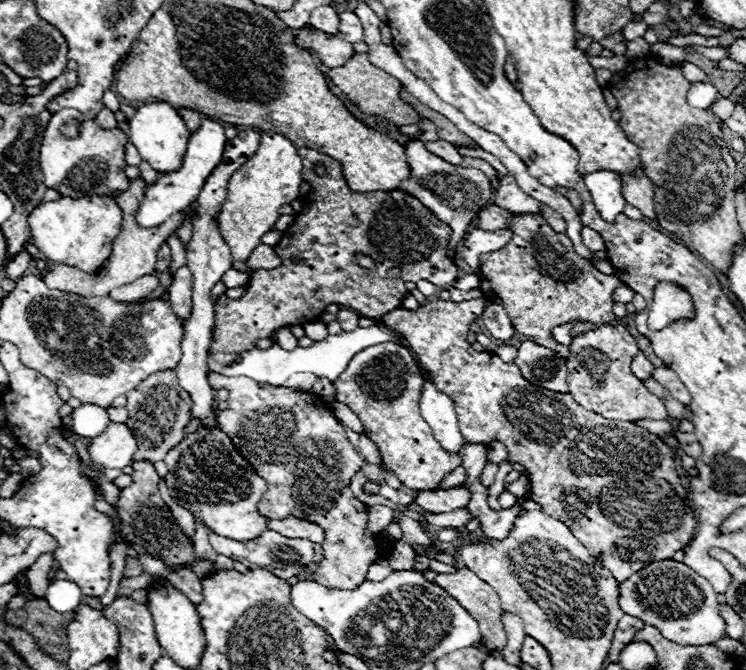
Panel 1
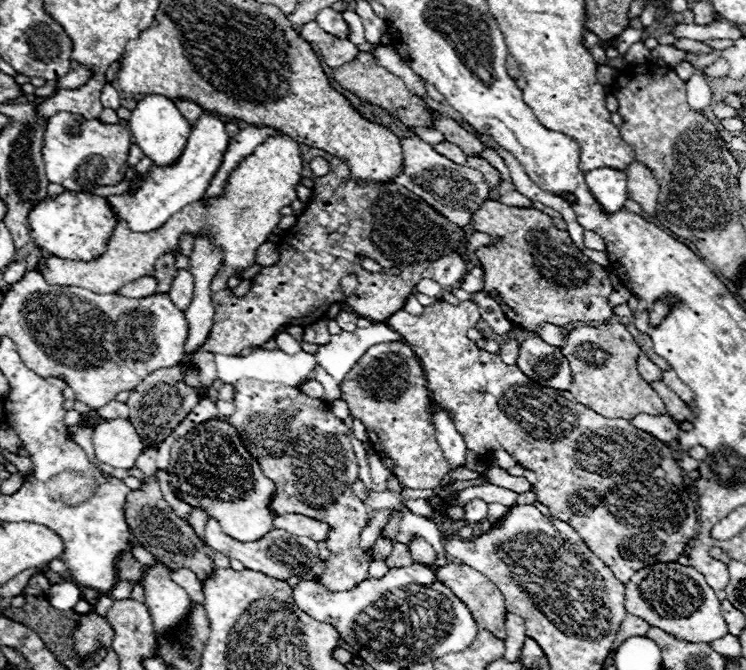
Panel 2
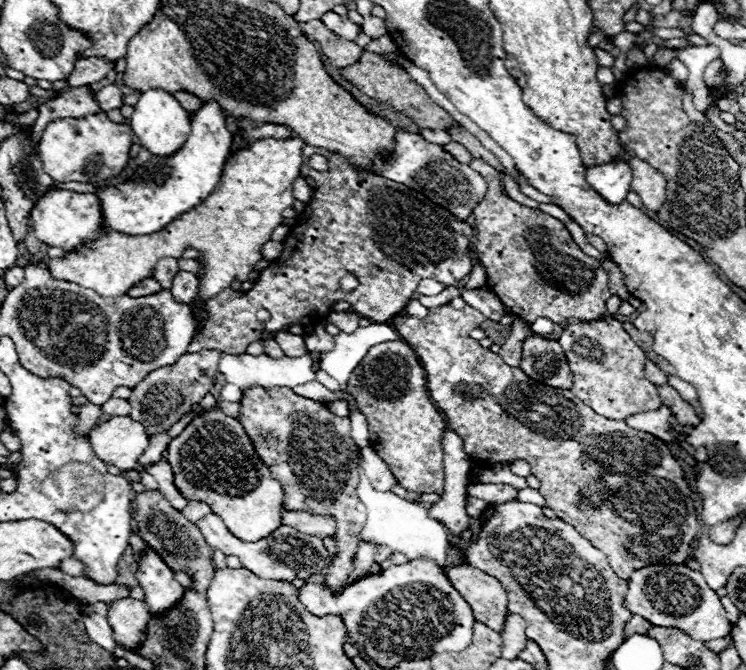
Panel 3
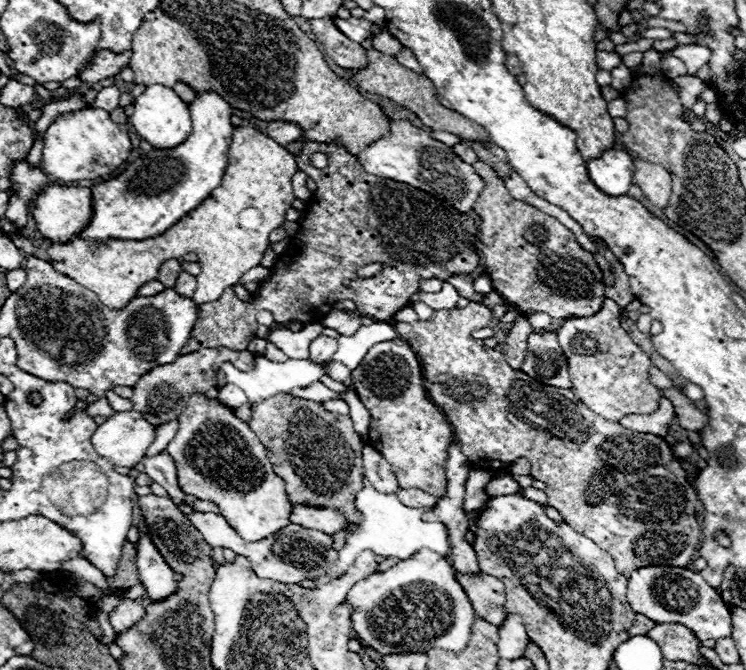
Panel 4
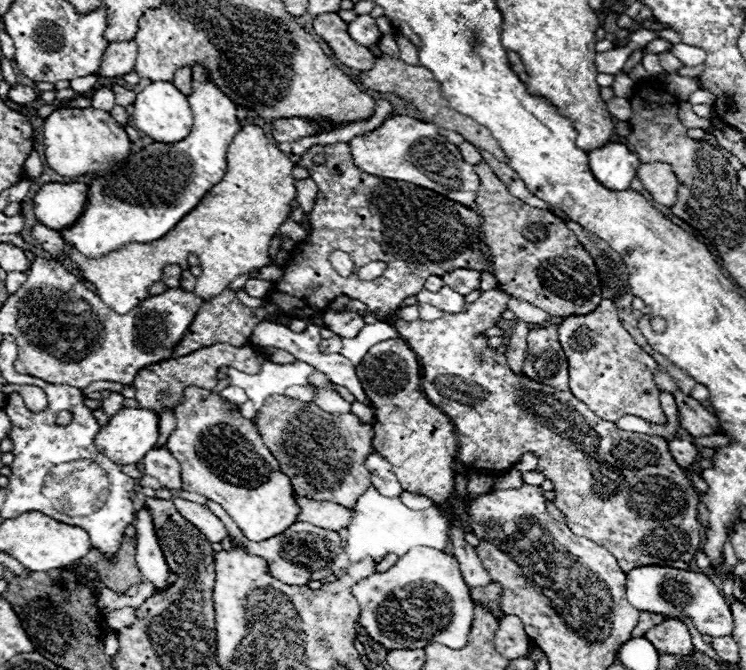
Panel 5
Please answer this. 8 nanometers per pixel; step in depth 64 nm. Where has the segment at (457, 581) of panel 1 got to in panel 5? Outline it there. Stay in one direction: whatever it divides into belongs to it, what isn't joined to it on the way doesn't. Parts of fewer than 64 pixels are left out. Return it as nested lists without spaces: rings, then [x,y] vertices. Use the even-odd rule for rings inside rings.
[[[490,582],[484,588],[470,588],[472,592],[472,600],[474,604],[484,606],[488,612],[492,612],[496,618],[502,618],[502,610],[500,610],[500,584]]]

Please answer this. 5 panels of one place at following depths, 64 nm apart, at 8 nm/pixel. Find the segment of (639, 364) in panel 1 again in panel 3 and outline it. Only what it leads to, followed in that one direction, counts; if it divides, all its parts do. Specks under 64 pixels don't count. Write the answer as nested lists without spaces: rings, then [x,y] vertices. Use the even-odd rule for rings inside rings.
[[[646,360],[646,364],[644,364],[644,376],[648,376],[648,380],[652,380],[652,384],[666,384],[666,374],[650,360]]]

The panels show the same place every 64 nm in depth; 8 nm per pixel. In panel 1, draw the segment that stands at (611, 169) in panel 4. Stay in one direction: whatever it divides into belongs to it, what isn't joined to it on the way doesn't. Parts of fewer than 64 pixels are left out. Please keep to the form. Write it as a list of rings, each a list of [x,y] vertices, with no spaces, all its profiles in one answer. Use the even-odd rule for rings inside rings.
[[[598,170],[592,174],[584,176],[586,188],[590,190],[594,204],[600,212],[600,216],[606,222],[614,222],[618,214],[622,214],[626,200],[622,196],[622,180],[620,174],[608,172],[608,170]]]

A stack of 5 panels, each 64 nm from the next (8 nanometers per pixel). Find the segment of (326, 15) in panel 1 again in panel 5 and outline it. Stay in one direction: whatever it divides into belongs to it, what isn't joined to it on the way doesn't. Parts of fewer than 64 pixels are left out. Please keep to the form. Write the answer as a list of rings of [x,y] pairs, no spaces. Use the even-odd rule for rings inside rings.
[[[368,14],[356,16],[356,20],[348,22],[346,28],[348,28],[348,34],[352,36],[352,40],[356,40],[362,46],[376,44],[378,38],[380,38],[380,30],[376,26],[376,20],[372,16],[368,16]]]

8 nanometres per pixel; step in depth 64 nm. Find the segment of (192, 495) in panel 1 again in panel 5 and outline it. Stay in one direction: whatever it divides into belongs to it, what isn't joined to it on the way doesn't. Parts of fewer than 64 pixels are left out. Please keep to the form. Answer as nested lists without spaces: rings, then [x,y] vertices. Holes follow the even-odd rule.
[[[190,386],[184,390],[184,404],[174,414],[178,426],[166,448],[180,462],[182,490],[218,502],[250,542],[268,540],[296,522],[300,508],[290,480],[280,472],[254,422],[240,416],[238,406],[224,402],[210,390]]]

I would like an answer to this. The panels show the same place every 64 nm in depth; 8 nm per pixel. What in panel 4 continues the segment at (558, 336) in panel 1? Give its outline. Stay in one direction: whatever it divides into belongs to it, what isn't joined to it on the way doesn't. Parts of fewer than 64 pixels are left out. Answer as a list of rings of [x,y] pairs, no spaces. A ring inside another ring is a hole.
[[[530,314],[528,316],[528,322],[532,324],[534,330],[550,330],[550,324],[552,324],[552,318],[548,314]]]

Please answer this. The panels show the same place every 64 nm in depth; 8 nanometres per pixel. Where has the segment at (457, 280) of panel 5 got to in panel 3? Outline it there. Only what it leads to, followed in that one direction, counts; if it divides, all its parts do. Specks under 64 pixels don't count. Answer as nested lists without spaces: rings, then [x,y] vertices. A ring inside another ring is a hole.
[[[462,288],[462,298],[464,302],[472,304],[474,308],[480,310],[488,320],[500,322],[502,316],[506,314],[506,307],[493,292],[488,290],[464,290]]]

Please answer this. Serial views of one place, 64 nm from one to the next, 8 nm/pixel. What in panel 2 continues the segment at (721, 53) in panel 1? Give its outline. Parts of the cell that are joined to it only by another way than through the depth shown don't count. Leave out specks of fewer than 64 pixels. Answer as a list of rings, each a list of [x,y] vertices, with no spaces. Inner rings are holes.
[[[688,38],[678,40],[678,42],[676,42],[676,48],[686,50],[686,52],[702,52],[702,54],[710,54],[710,52],[714,52],[714,48],[702,44],[702,42],[698,42],[698,40],[688,40]]]

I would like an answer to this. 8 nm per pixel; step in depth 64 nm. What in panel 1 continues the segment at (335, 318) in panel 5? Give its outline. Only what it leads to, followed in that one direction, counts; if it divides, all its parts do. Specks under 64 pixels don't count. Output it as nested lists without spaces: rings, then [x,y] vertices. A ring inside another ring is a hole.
[[[340,310],[338,312],[338,324],[342,326],[342,330],[354,330],[358,326],[358,320],[360,320],[360,314],[358,312],[352,312],[352,310]]]

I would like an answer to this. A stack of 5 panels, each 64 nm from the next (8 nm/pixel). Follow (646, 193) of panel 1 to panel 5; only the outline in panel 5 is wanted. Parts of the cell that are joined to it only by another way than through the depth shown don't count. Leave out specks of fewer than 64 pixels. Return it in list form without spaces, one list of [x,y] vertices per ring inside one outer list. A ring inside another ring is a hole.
[[[650,162],[640,164],[636,174],[644,186],[644,190],[650,192],[650,196],[664,206],[670,206],[676,200],[676,186],[678,178],[672,172],[672,168],[664,162]]]

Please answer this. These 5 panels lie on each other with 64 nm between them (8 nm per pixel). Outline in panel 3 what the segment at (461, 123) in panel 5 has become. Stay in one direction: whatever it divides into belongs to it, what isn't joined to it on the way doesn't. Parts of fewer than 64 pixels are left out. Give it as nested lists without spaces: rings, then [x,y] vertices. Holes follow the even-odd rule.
[[[364,52],[360,56],[360,60],[356,64],[350,64],[348,68],[340,68],[340,76],[350,82],[352,86],[356,86],[362,94],[380,100],[388,106],[392,106],[396,112],[404,114],[406,118],[410,118],[414,124],[418,124],[420,128],[430,128],[430,130],[444,130],[448,124],[454,124],[454,120],[450,118],[448,112],[444,112],[440,106],[436,106],[428,94],[424,92],[424,88],[420,84],[416,84],[410,74],[402,68],[392,66],[390,62],[386,62],[384,56],[374,54],[374,52]]]

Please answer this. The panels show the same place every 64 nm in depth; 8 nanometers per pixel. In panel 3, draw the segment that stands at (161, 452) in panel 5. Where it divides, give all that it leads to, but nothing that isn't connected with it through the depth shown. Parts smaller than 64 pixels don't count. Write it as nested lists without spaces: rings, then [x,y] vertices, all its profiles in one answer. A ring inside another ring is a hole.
[[[158,462],[158,464],[150,466],[146,472],[156,478],[158,488],[160,488],[160,492],[164,494],[164,498],[166,498],[178,512],[182,512],[182,510],[186,508],[188,500],[186,500],[184,496],[180,496],[180,492],[176,490],[176,486],[174,486],[174,474],[172,474],[172,468],[168,466],[168,462]]]

